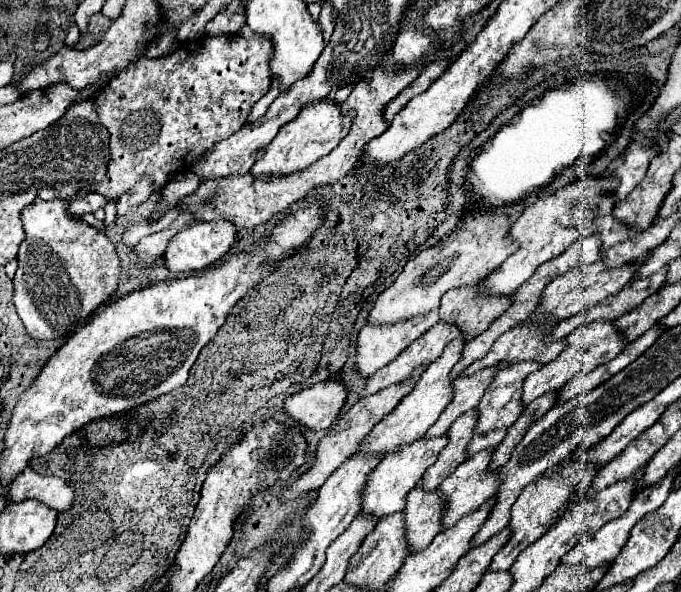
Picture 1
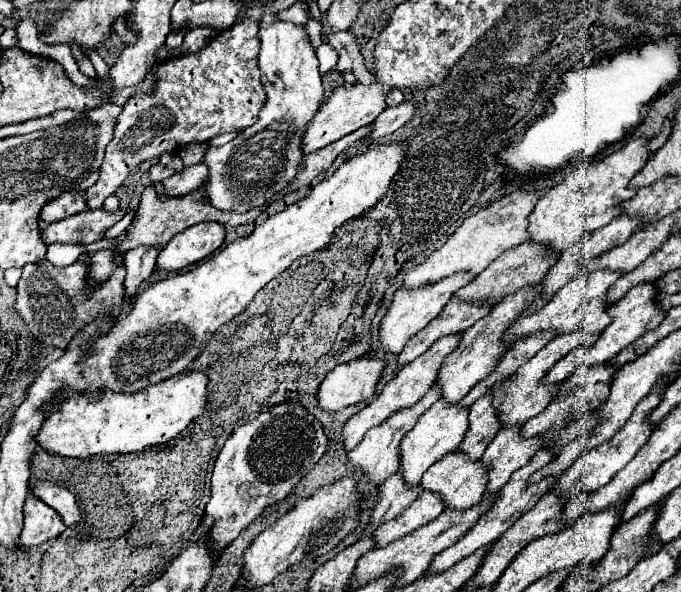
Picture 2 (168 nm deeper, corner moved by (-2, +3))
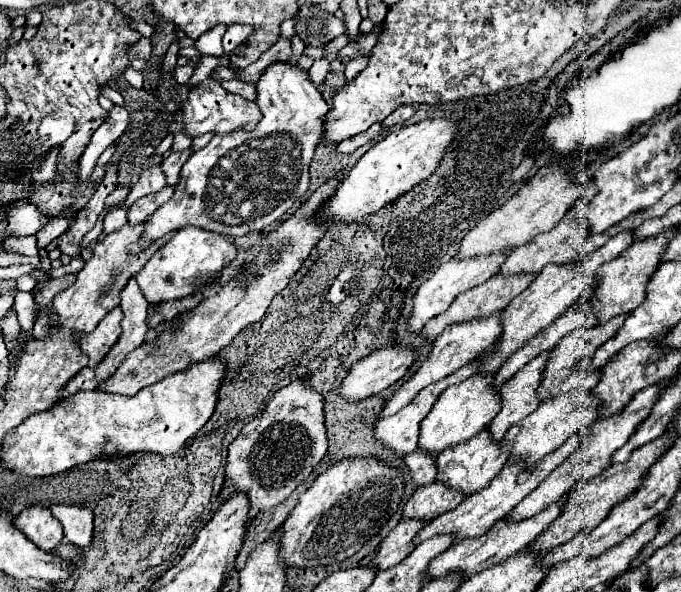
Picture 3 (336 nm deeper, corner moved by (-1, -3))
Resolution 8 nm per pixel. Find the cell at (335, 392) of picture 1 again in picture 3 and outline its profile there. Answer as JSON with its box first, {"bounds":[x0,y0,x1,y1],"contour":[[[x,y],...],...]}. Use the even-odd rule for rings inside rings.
{"bounds":[339,346,417,402],"contour":[[[385,346],[381,350],[375,350],[371,356],[359,360],[357,364],[353,364],[349,368],[347,378],[339,384],[339,394],[347,402],[359,402],[373,394],[379,394],[381,390],[385,390],[391,384],[395,384],[397,380],[401,380],[403,374],[409,370],[409,366],[415,362],[415,358],[417,358],[417,354],[405,346]]]}

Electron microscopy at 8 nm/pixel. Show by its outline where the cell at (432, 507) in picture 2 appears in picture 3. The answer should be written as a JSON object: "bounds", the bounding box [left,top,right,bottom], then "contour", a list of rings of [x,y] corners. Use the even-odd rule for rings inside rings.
{"bounds":[403,482,465,522],"contour":[[[433,482],[427,488],[419,488],[419,492],[413,492],[409,502],[405,504],[403,520],[417,518],[417,520],[429,522],[435,516],[441,516],[453,510],[463,500],[465,496],[459,496],[459,492],[451,492],[451,488],[443,488],[443,484]]]}

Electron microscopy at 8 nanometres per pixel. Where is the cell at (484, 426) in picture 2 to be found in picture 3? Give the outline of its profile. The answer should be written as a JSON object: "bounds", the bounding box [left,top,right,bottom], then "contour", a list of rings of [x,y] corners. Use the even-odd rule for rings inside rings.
{"bounds":[487,352,547,442],"contour":[[[547,352],[539,354],[539,358],[535,356],[525,368],[521,368],[511,380],[503,384],[503,390],[499,392],[501,410],[487,426],[493,442],[499,442],[503,438],[503,432],[507,432],[511,424],[529,416],[539,406],[539,398],[535,396],[535,384],[539,384],[543,360],[547,360]]]}

